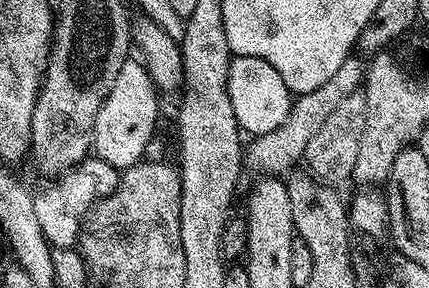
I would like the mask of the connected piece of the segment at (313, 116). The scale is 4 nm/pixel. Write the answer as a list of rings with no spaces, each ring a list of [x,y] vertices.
[[[352,56],[341,68],[321,84],[321,88],[313,88],[313,92],[305,92],[294,99],[291,106],[291,114],[287,122],[281,128],[275,128],[273,132],[256,134],[245,146],[245,162],[248,167],[260,166],[263,172],[287,172],[296,163],[299,164],[303,154],[309,148],[309,140],[321,129],[321,124],[329,120],[329,115],[336,111],[341,100],[356,93],[364,85],[366,69],[364,63]]]

